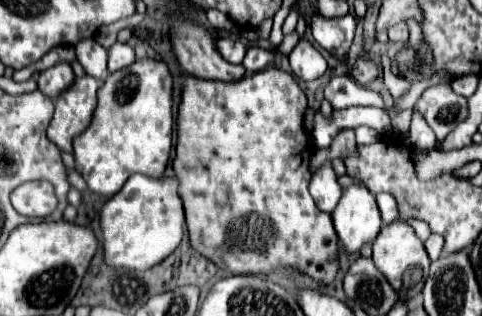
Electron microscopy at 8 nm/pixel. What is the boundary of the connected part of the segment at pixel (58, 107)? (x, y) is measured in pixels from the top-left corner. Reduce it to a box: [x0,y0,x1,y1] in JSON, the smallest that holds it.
[47,74,103,152]

